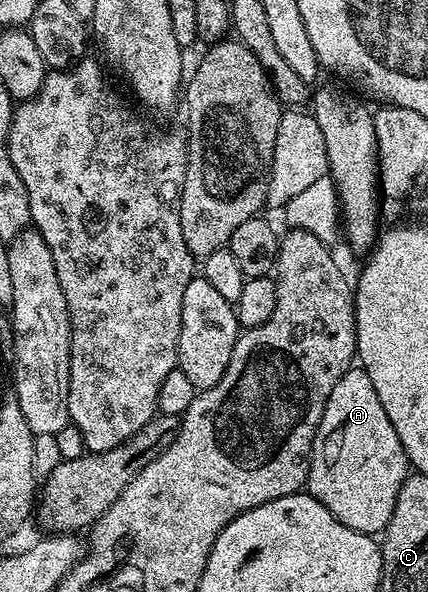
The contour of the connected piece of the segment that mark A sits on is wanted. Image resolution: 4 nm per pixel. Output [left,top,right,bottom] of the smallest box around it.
[305,367,411,535]

